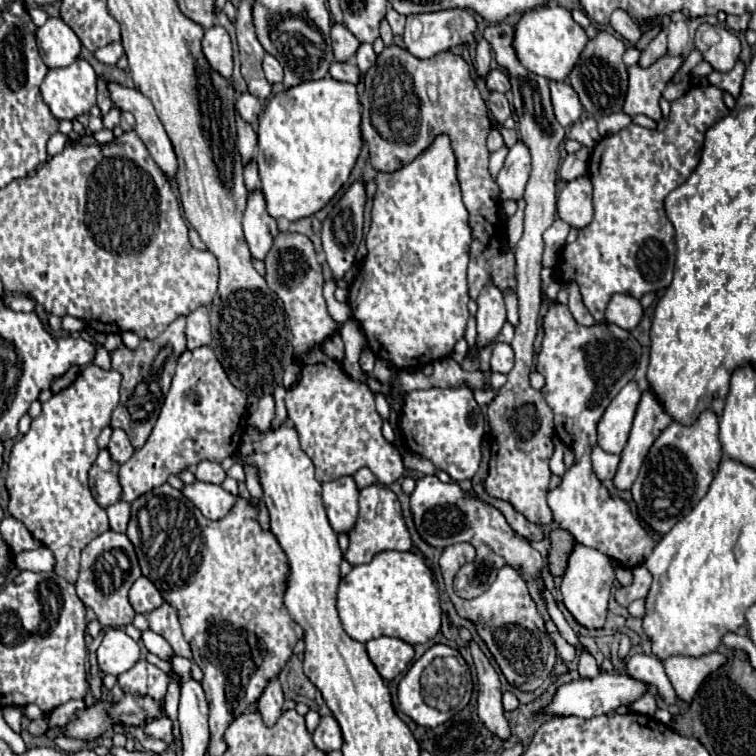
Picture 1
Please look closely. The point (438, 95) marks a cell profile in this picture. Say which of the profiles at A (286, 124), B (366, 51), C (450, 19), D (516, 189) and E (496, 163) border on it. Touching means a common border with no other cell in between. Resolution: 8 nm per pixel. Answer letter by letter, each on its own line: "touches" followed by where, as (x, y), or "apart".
A: touches (361, 121)
B: touches (371, 66)
C: touches (424, 58)
D: touches (499, 190)
E: touches (489, 168)

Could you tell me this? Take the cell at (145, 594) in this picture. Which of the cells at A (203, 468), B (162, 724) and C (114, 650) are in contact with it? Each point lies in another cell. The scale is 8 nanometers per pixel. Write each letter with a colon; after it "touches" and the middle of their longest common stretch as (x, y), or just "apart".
A: apart
B: apart
C: apart

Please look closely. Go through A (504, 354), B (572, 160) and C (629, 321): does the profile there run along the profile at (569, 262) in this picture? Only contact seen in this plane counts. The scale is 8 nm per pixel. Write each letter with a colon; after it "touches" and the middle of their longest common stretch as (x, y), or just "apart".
A: apart
B: touches (588, 161)
C: touches (612, 297)

